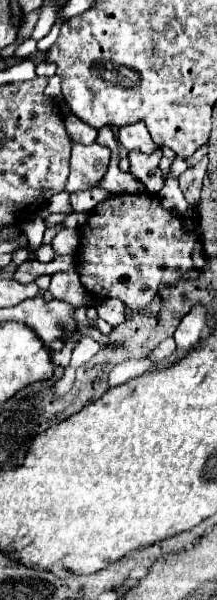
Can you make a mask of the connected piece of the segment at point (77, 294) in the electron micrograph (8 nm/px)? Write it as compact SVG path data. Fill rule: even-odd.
M75 271L55 273L51 279L49 291L55 299L67 301L75 307L91 307L91 303L93 303L93 299L87 295L87 291L83 289L83 285L79 281L79 273L75 273Z

